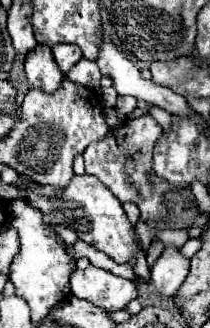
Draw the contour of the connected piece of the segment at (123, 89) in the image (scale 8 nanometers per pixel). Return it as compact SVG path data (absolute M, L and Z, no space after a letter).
M104 32L100 34L100 44L98 44L98 48L100 48L100 54L98 54L98 60L96 60L96 62L98 62L98 68L100 68L100 72L102 72L104 76L110 76L110 78L114 80L114 88L116 88L116 92L118 92L120 96L134 96L134 98L138 98L138 100L144 100L144 102L148 102L148 104L160 106L160 108L168 110L170 114L178 114L178 116L192 116L192 114L194 114L194 110L186 104L186 98L184 98L184 96L174 94L174 92L168 90L166 86L160 86L160 84L152 82L152 80L144 80L142 74L140 74L140 70L138 70L138 66L136 66L136 62L130 60L126 54L122 54L122 50L116 48L116 44L110 40L108 34L104 34Z

